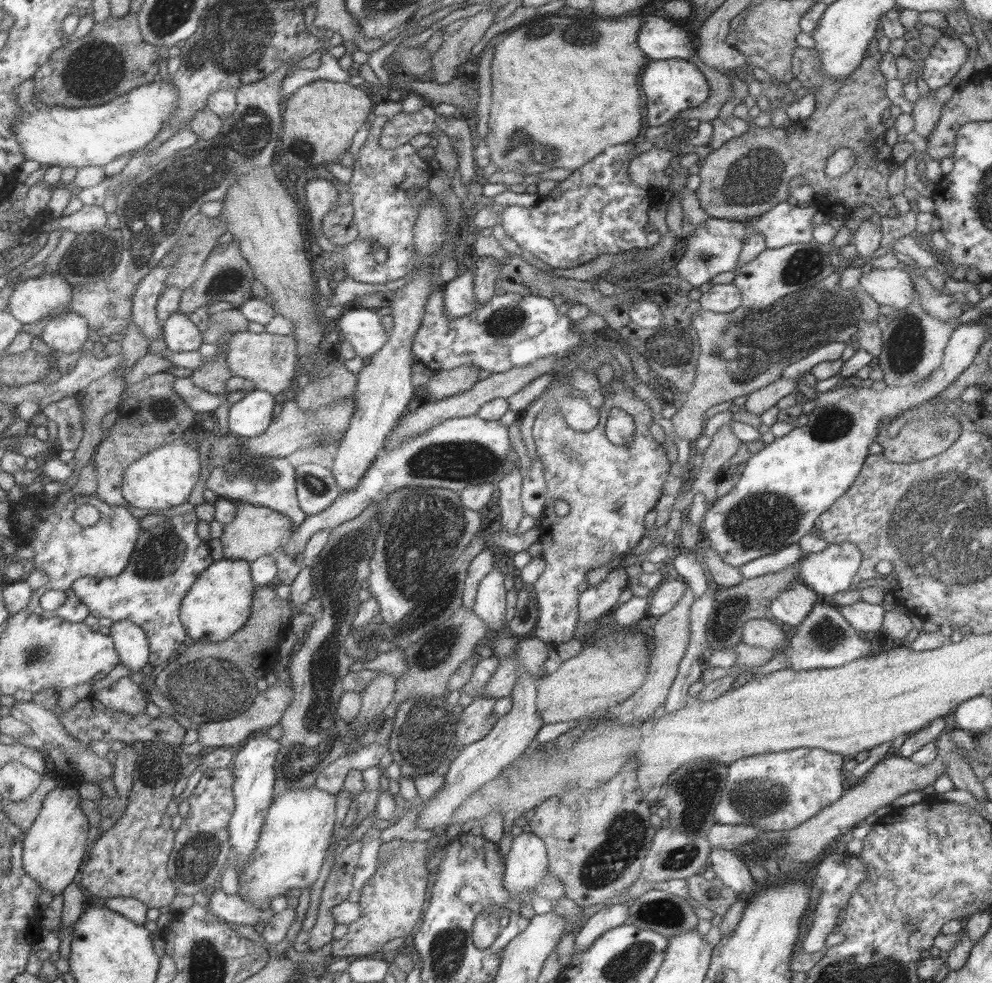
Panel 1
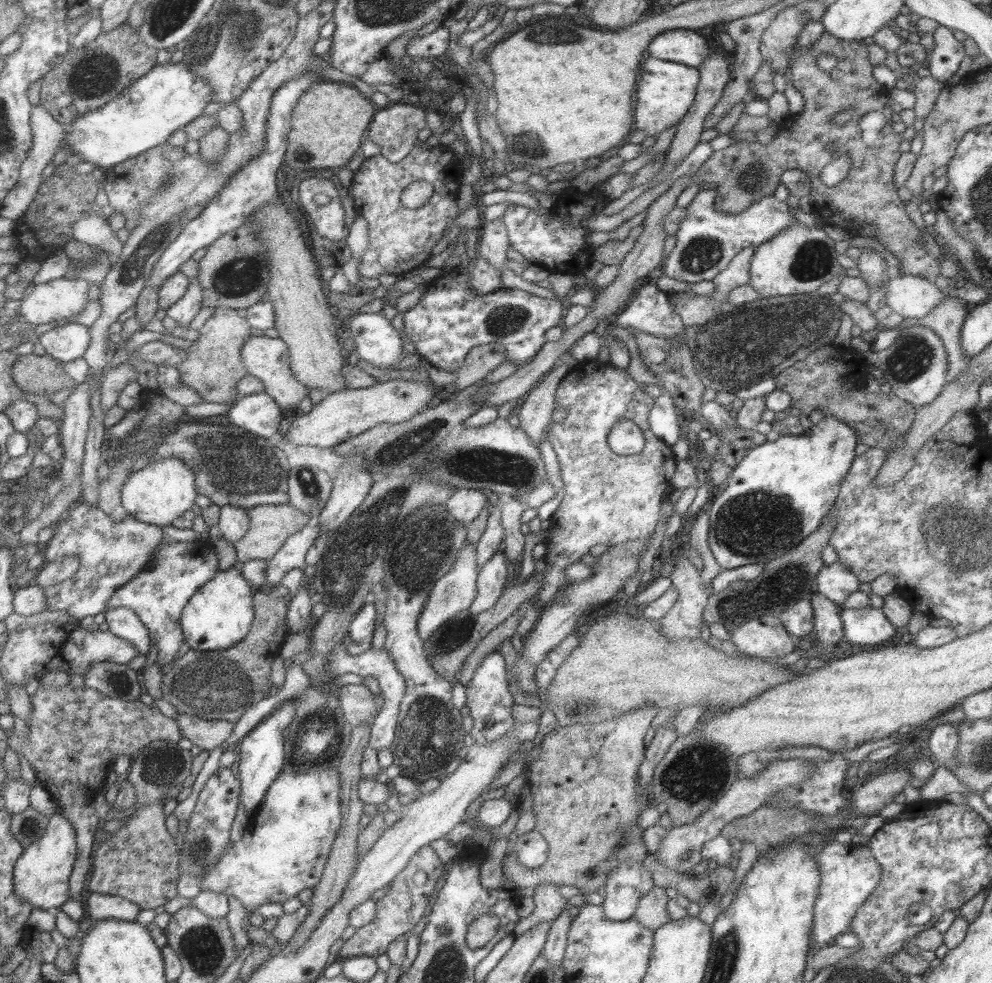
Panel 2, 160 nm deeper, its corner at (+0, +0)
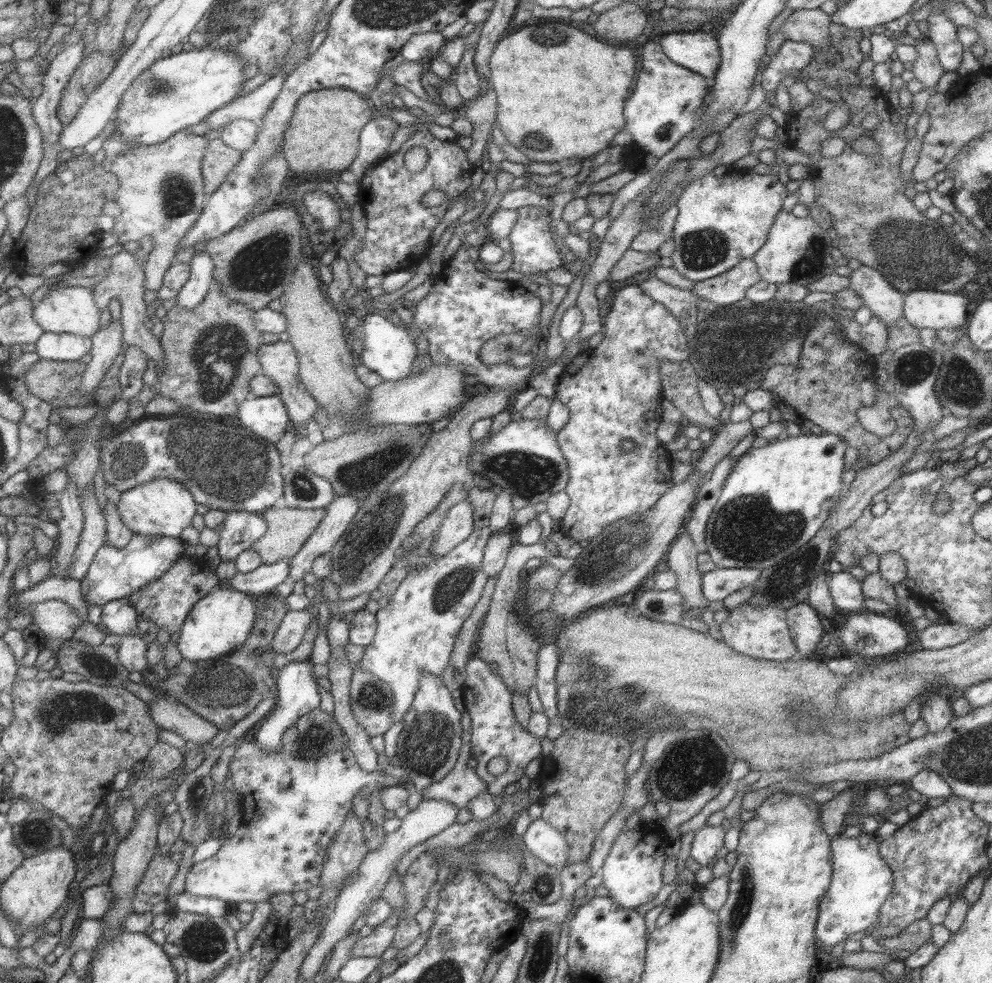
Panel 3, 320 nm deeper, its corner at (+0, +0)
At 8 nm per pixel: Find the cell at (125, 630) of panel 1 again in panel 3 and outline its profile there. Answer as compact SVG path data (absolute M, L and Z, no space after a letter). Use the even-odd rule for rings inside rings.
M127 599L107 601L101 609L100 620L110 634L137 634L137 616L135 607Z

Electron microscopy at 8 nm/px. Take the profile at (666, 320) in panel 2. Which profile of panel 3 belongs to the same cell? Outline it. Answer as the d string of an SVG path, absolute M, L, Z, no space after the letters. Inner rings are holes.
M637 285L625 286L621 290L617 290L613 294L613 300L611 300L611 306L609 310L604 312L603 324L600 332L603 334L603 338L594 348L583 349L575 358L571 359L560 374L554 394L556 399L569 411L569 418L567 422L556 432L556 439L565 457L568 469L569 480L565 486L564 492L569 496L569 507L565 512L565 516L559 522L559 533L563 537L569 537L574 542L579 544L582 540L591 540L593 536L597 536L605 526L609 526L611 522L617 522L621 518L629 518L633 514L643 514L647 508L651 508L659 498L661 494L664 494L671 486L671 469L669 465L672 461L670 453L667 451L662 443L660 443L655 437L655 428L659 424L660 416L658 414L660 403L662 398L662 386L659 383L659 362L681 362L688 358L689 349L687 348L687 341L682 331L679 321L659 302L651 300L647 295L643 294L643 291L639 289ZM622 440L632 440L634 447L628 452L620 447Z

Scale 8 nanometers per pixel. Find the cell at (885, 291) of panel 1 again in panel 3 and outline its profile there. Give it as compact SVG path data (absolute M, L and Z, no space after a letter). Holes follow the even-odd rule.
M913 290L903 294L903 317L914 327L942 329L965 327L969 300L961 293Z

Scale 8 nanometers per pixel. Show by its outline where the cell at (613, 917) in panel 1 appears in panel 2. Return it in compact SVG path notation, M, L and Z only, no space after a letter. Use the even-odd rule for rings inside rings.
M632 860L619 863L615 870L607 875L606 884L601 890L604 899L600 905L603 907L604 917L615 922L631 918L639 899L645 896L653 888L653 885L650 872L645 868L642 861Z

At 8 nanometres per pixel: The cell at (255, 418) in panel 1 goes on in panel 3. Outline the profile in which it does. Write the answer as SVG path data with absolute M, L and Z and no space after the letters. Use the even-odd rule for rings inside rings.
M277 395L250 396L238 406L236 416L241 426L272 443L285 434L289 424L285 405Z

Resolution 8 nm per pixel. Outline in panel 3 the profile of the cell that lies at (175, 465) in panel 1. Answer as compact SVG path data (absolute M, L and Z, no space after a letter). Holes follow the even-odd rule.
M158 478L147 480L147 483L121 493L116 506L121 523L127 526L132 534L179 538L183 529L191 525L197 504L187 485L181 485L170 478Z

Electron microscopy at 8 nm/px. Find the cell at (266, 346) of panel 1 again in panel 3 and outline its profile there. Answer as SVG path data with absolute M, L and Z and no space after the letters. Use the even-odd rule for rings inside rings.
M276 341L271 344L262 344L257 349L257 358L260 372L268 376L277 387L276 394L285 405L289 420L297 426L304 425L317 410L318 404L303 386L299 376L299 361L293 347L287 341Z

